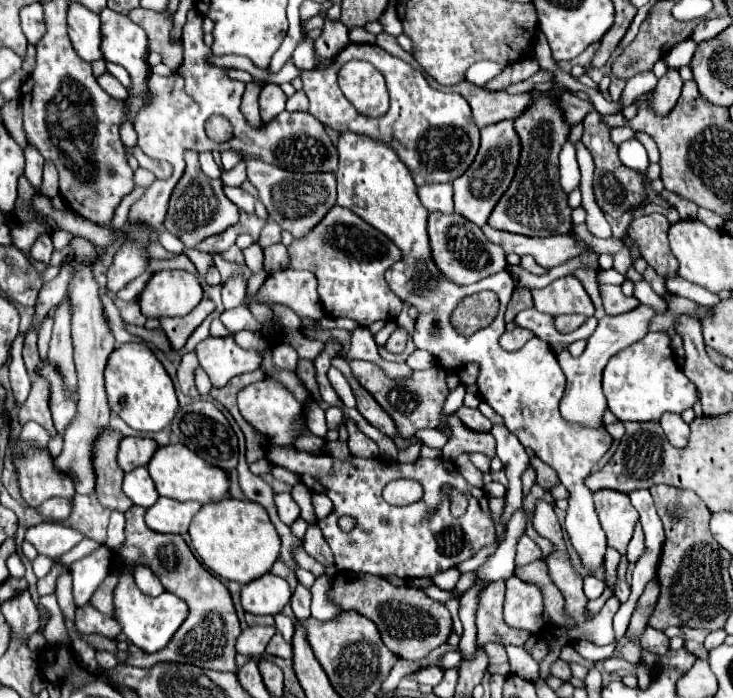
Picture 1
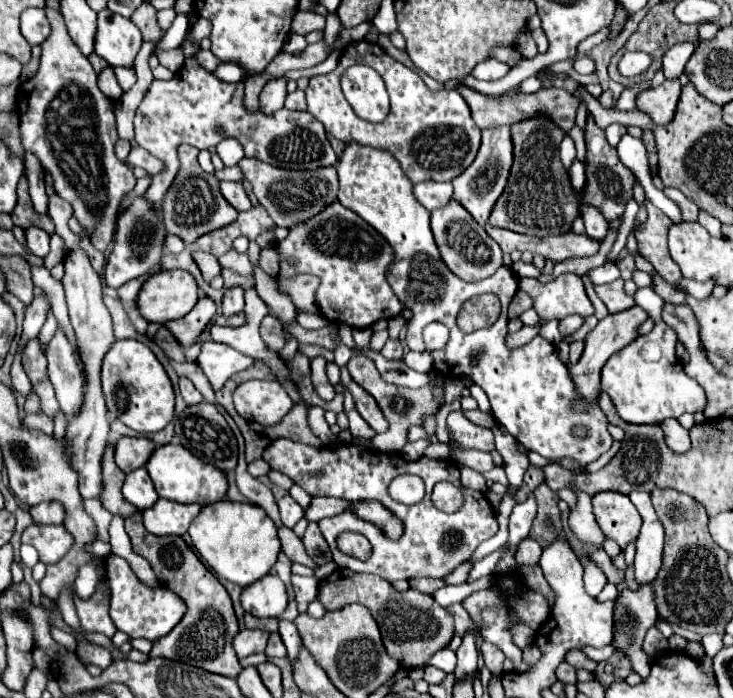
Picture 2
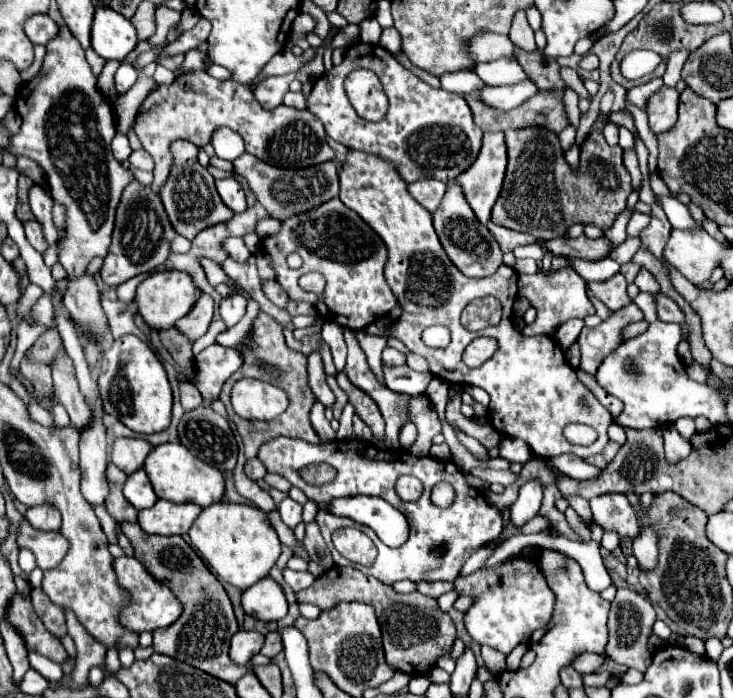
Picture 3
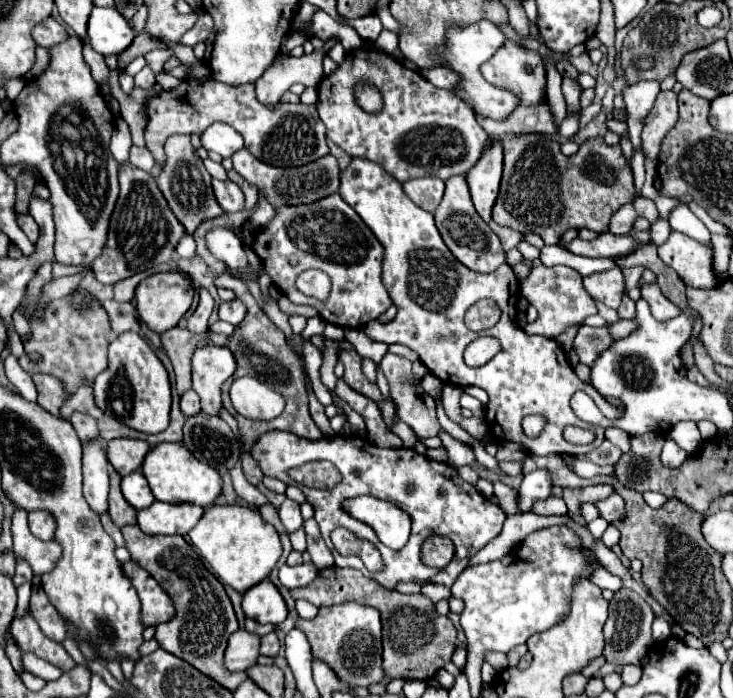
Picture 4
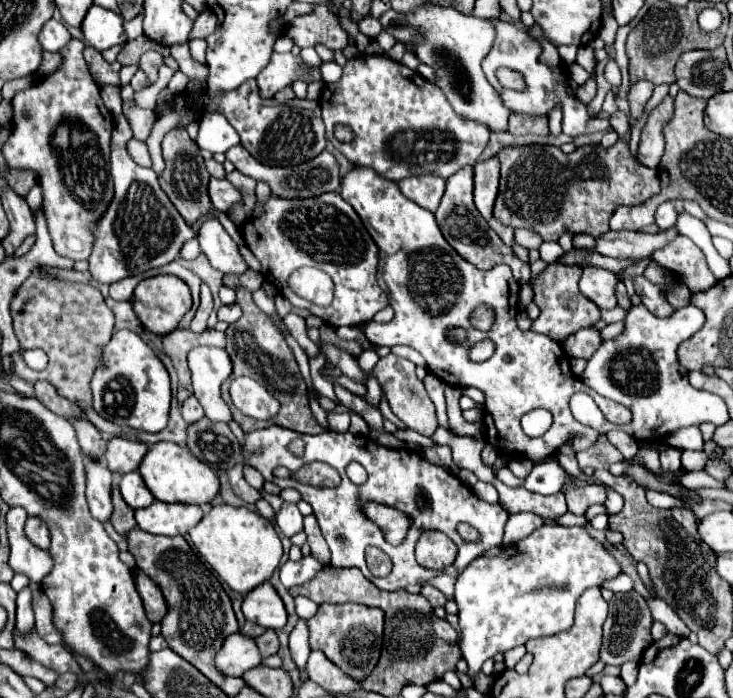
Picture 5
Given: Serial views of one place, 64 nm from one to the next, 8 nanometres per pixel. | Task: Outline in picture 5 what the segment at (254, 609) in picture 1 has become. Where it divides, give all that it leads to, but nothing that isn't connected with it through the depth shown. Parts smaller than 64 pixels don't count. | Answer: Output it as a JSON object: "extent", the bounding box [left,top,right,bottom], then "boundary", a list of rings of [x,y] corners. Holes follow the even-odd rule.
{"extent":[242,582,286,630],"boundary":[[[270,582],[260,584],[260,588],[254,588],[252,592],[246,594],[242,602],[242,612],[246,620],[256,622],[264,628],[280,630],[286,626],[286,610],[284,602],[276,594]]]}

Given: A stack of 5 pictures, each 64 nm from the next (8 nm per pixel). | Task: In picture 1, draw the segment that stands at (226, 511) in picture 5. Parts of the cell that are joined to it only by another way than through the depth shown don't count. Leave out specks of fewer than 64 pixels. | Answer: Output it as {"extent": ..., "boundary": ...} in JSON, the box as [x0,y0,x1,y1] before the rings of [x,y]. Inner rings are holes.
{"extent":[190,498,280,586],"boundary":[[[224,498],[202,506],[190,524],[190,538],[194,552],[208,570],[242,586],[270,572],[280,554],[280,536],[268,512],[250,500]]]}

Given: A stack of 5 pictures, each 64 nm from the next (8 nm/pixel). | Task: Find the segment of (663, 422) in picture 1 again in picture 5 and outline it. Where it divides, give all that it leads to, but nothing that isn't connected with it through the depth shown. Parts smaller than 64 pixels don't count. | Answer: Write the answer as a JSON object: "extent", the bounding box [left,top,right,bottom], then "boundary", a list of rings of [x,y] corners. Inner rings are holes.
{"extent":[660,448,682,472],"boundary":[[[668,448],[666,452],[660,454],[660,464],[662,464],[664,472],[678,472],[682,468],[680,466],[680,452],[674,448]]]}

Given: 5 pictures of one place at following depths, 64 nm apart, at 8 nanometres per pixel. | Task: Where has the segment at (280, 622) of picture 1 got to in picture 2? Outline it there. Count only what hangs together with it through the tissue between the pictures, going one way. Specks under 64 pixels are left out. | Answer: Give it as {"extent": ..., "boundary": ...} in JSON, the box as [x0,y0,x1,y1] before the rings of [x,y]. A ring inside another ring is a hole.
{"extent":[280,620,304,664],"boundary":[[[280,620],[280,636],[282,636],[284,644],[286,644],[286,650],[288,650],[288,660],[294,664],[294,662],[298,660],[298,656],[300,656],[300,650],[304,648],[302,638],[300,638],[300,634],[298,634],[296,626],[294,626],[292,622]]]}

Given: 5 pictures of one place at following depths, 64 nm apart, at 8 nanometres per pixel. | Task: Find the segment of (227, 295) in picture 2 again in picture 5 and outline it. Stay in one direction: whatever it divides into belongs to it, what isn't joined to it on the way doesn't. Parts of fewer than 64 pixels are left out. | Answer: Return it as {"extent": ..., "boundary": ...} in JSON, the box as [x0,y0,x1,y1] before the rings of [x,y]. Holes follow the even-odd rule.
{"extent":[218,304,242,322],"boundary":[[[232,304],[232,306],[220,306],[218,308],[218,320],[220,322],[236,322],[238,318],[242,316],[242,312],[240,312],[240,306],[238,304]]]}

